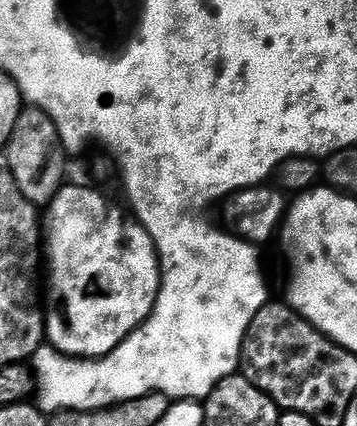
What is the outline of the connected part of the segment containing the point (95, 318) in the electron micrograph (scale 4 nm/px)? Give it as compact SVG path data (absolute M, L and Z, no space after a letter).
M66 183L55 195L55 199L47 206L47 220L43 229L43 253L47 258L47 277L49 273L49 289L47 285L47 341L52 348L63 354L82 359L96 359L105 357L122 345L136 329L141 328L153 315L153 308L157 306L157 296L161 293L161 259L157 256L157 248L153 237L146 231L141 222L132 216L125 217L125 213L113 201L108 201L97 189L88 189L85 185Z

